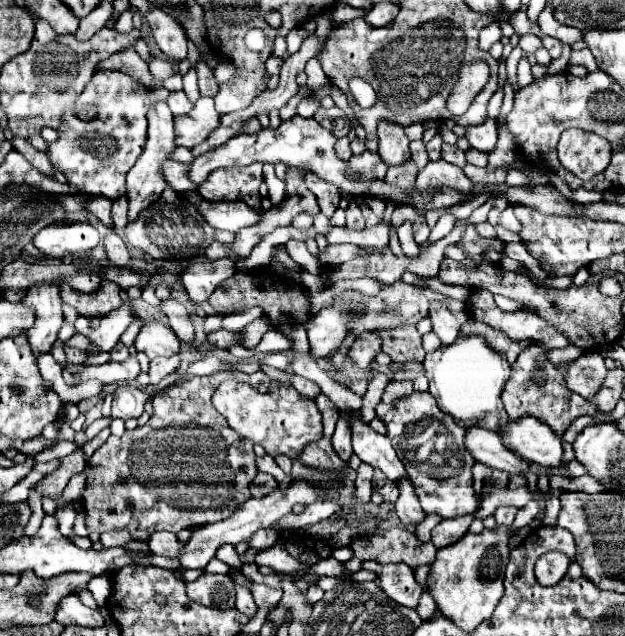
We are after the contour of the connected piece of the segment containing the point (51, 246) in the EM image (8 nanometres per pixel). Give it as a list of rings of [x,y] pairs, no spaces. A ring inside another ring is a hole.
[[[74,223],[68,227],[44,227],[36,237],[34,245],[46,255],[60,259],[70,253],[88,253],[100,243],[100,233],[90,223]]]

